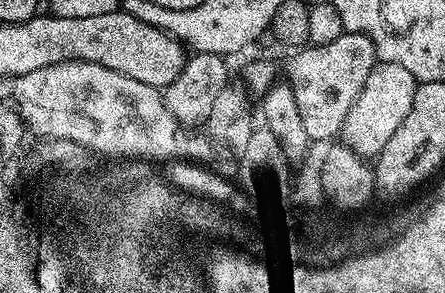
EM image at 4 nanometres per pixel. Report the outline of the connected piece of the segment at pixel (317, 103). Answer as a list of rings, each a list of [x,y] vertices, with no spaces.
[[[343,31],[342,36],[332,42],[307,46],[291,56],[294,57],[286,72],[291,76],[287,76],[288,82],[296,94],[300,118],[304,118],[304,130],[308,130],[311,141],[333,141],[337,137],[334,135],[345,129],[348,110],[356,102],[378,60],[372,38],[359,32]]]

